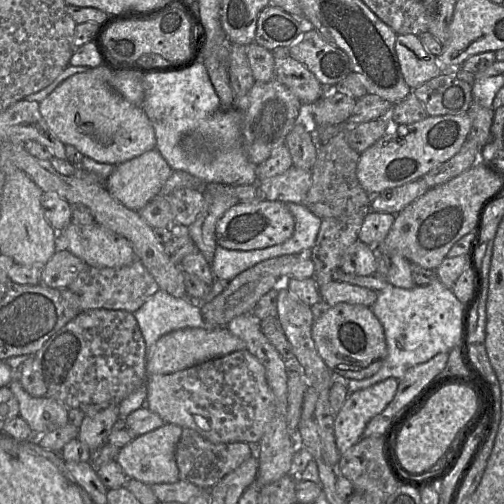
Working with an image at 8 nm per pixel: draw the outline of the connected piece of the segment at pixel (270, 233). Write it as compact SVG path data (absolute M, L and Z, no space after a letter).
M260 198L254 202L241 202L227 210L216 224L215 235L218 246L229 250L249 251L282 244L293 235L294 229L295 220L286 203Z

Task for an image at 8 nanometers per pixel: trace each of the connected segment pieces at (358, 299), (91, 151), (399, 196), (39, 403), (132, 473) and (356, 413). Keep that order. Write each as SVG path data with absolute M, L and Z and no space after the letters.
M336 280L330 281L319 290L322 300L328 306L349 303L372 307L378 296L378 292L374 290Z
M99 66L97 68L92 68L88 72L85 73L77 73L73 76L69 77L65 80L60 86L58 86L51 94L49 94L44 100L39 103L40 113L45 119L47 126L54 133L54 135L65 145L72 145L76 147L84 156L88 156L100 163L106 163L111 165L118 165L125 161L128 161L132 158L135 158L147 151L153 150L157 148L157 139L154 127L145 114L144 110L141 106L137 106L135 104L130 103L125 98L123 98L120 94L118 94L115 90L110 87L110 77L112 73L103 66Z
M422 177L372 196L370 208L375 212L391 213L396 216L430 189Z
M17 377L11 381L9 388L19 402L19 416L28 423L35 437L69 423L69 409L52 398L31 396Z
M165 423L163 426L135 437L122 447L116 457L128 479L135 479L147 485L174 483L179 480L175 459L176 446L182 434L182 427Z
M388 378L350 394L334 420L334 435L340 454L361 438L368 422L394 398L399 380Z

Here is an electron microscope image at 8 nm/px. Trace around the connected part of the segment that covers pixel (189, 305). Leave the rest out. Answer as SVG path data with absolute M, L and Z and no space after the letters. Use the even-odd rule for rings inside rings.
M158 290L154 295L149 297L148 300L133 314L138 322L138 325L140 327L141 333L145 341L146 361L147 361L147 352L150 351L150 349L156 344L156 342L165 334L186 328L201 328L208 331L212 331L217 327L222 327L207 322L201 314L200 305L197 304L195 301L192 301L188 297L177 298L162 290Z

